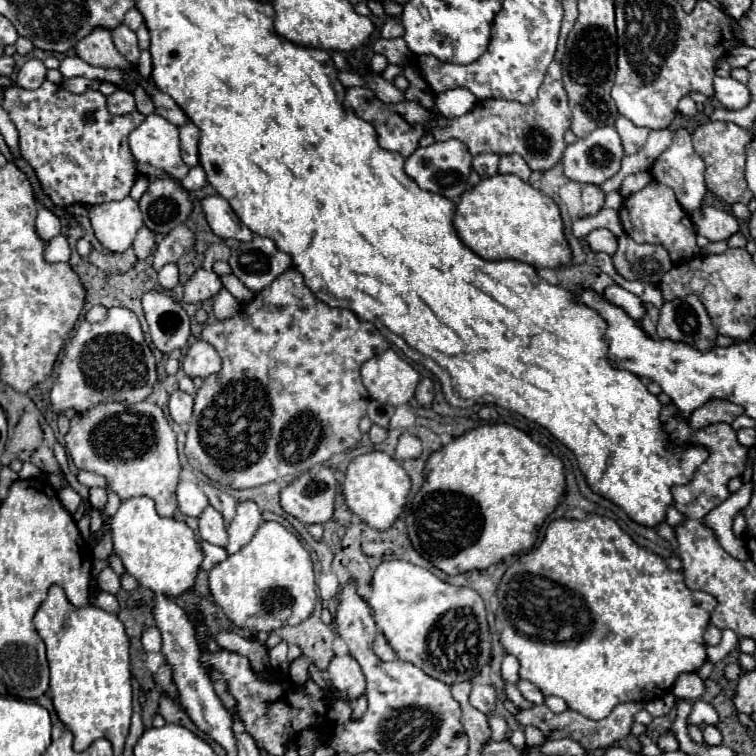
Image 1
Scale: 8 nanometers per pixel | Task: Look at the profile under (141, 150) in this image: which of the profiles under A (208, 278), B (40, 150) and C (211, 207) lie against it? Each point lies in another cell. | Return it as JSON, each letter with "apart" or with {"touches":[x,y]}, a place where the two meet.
{"A":"apart","B":{"touches":[129,141]},"C":"apart"}

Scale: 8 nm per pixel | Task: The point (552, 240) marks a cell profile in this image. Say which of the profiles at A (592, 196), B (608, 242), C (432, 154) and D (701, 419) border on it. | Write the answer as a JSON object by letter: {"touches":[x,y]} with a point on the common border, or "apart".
{"A":"apart","B":"apart","C":{"touches":[462,193]},"D":"apart"}

